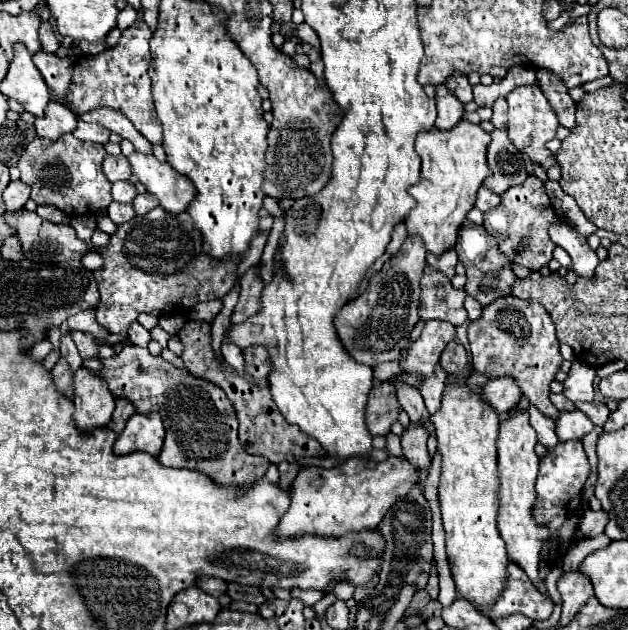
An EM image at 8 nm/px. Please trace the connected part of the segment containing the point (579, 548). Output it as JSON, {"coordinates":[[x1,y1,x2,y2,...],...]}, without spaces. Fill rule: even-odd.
{"coordinates":[[600,534,600,536,596,536,596,538,582,538,582,540,578,540,578,542,566,552,566,556,562,558,564,570,568,570,568,568,576,570,576,568,580,566,580,562,582,562,588,554,592,554,592,552,596,552,596,550,600,550,600,548,606,548,610,542,612,542,612,540,610,540,606,534]]}

